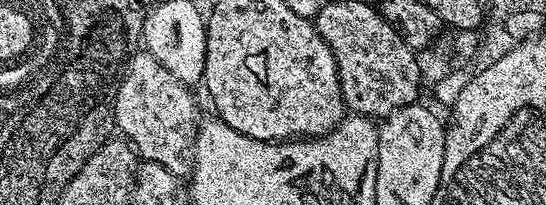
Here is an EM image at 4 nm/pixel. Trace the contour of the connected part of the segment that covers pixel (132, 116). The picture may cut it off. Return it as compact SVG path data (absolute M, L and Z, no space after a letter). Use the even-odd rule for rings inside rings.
M140 50L136 56L134 53L128 59L115 99L115 127L121 133L122 139L126 140L143 160L157 162L180 178L186 177L193 167L195 136L199 133L201 123L199 108L195 105L195 96L191 92L194 91L173 74L169 74L169 70L165 70L165 66L157 62L157 58L153 58L150 52Z

